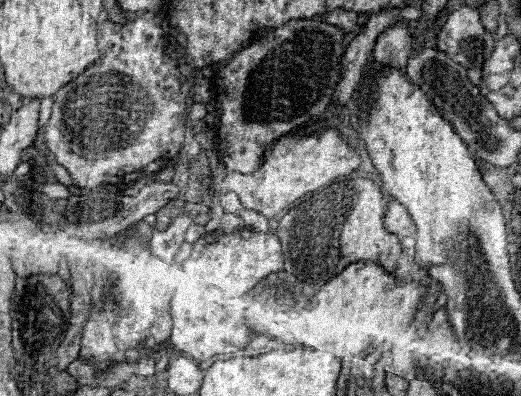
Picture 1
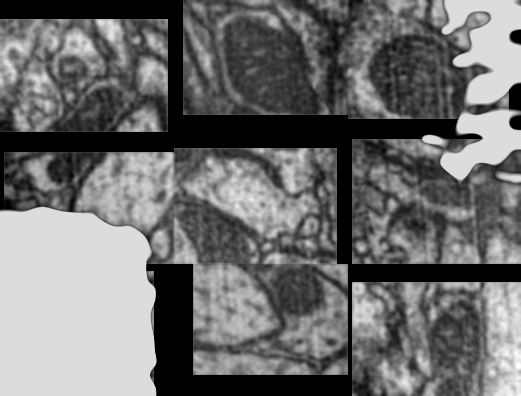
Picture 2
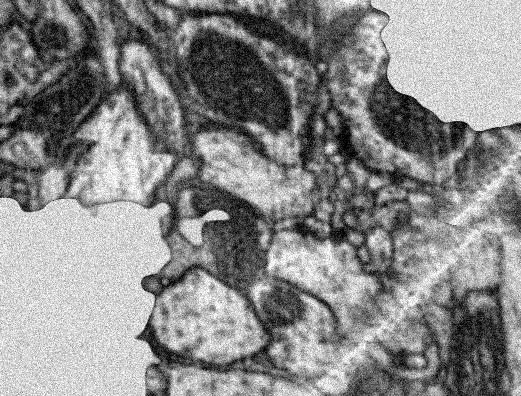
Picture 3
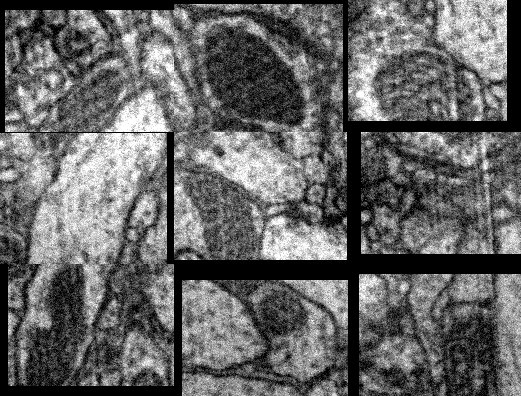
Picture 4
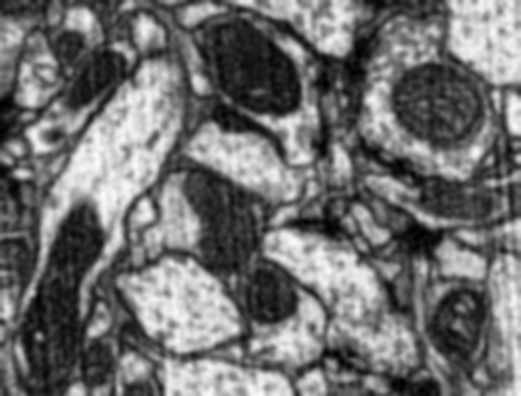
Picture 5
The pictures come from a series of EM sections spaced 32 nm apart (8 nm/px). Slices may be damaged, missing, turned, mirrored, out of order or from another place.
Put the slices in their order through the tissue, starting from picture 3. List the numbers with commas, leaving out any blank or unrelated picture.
3, 4, 2, 1, 5

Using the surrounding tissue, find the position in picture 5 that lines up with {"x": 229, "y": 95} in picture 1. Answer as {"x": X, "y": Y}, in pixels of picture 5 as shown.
{"x": 314, "y": 87}

